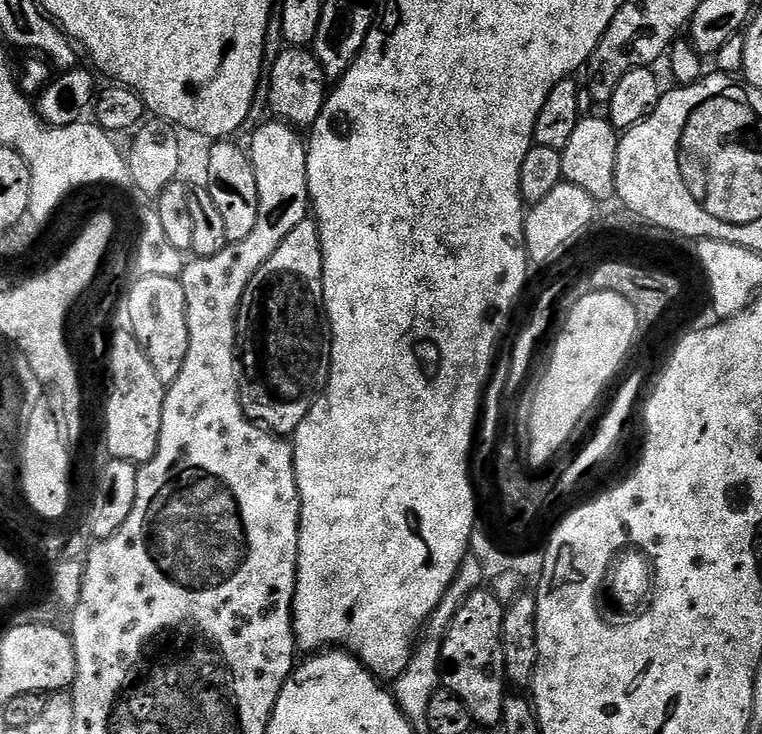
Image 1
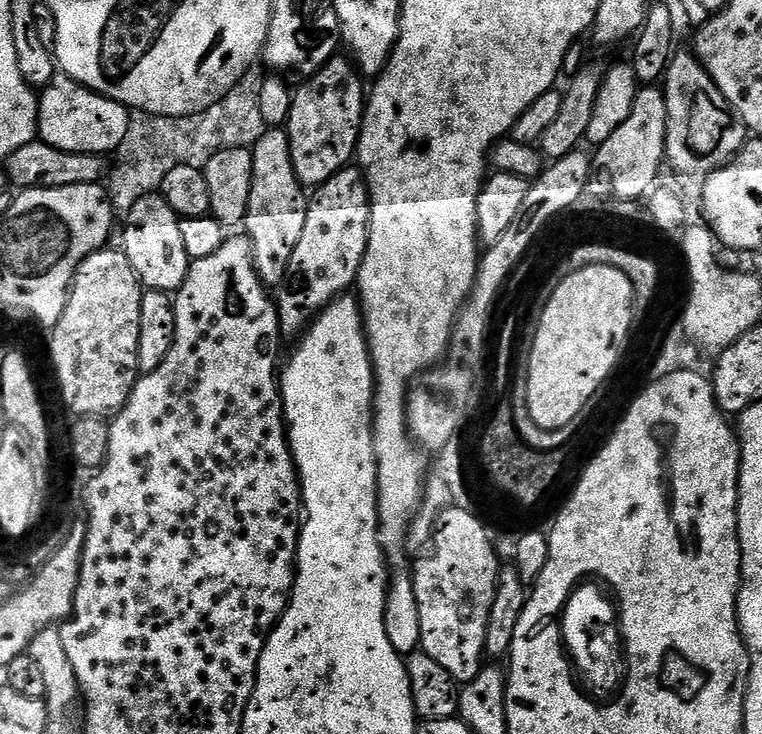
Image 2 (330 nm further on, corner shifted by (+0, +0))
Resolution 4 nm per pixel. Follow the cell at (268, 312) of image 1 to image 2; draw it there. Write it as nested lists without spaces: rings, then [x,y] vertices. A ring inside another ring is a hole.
[[[356,166],[343,168],[311,193],[306,227],[298,246],[294,246],[284,282],[274,296],[280,331],[285,337],[296,338],[307,332],[308,325],[329,308],[337,296],[355,285],[368,245],[371,209],[364,174]]]

